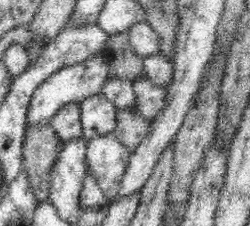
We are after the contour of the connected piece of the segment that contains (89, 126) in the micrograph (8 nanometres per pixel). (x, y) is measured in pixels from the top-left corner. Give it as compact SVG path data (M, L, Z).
M103 93L94 94L80 105L82 137L85 142L88 143L97 135L113 132L118 108Z

